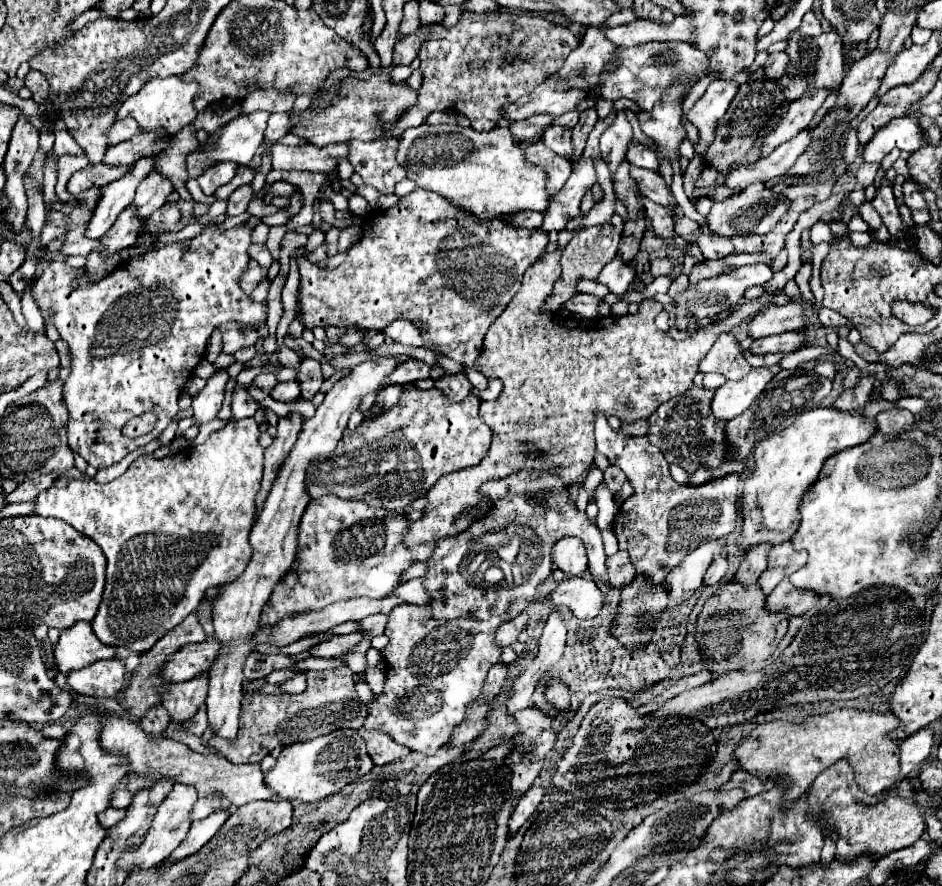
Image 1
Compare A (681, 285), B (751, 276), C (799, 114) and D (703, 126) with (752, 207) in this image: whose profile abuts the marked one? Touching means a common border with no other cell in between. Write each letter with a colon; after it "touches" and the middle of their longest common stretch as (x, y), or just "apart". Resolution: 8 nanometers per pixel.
A: apart
B: apart
C: apart
D: apart

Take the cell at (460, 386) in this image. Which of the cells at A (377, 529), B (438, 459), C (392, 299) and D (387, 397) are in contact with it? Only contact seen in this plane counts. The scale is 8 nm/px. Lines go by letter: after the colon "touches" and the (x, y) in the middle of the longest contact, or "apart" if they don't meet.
A: apart
B: touches (450, 398)
C: touches (469, 380)
D: apart

